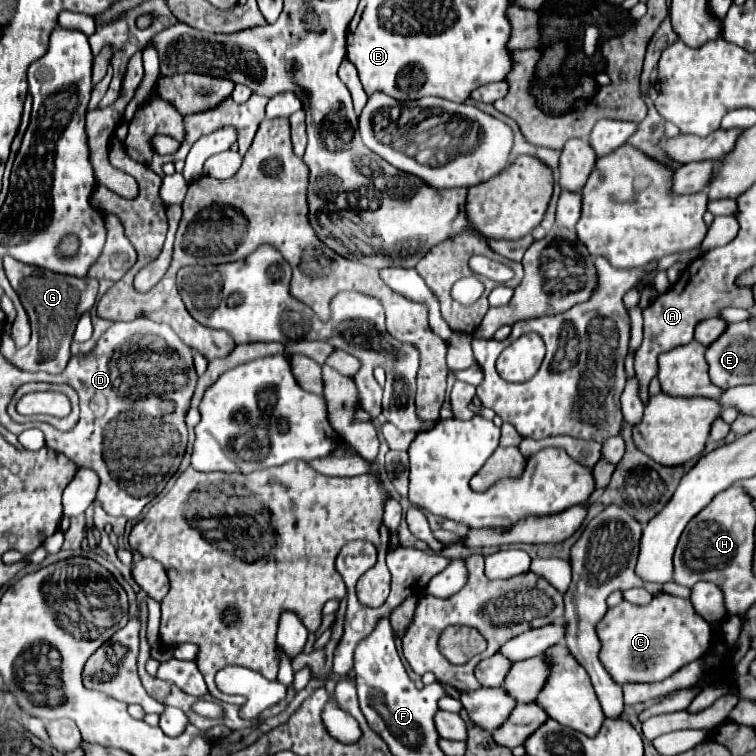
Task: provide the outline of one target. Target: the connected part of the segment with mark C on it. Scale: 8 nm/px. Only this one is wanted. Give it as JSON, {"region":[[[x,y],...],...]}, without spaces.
{"region":[[[659,593],[649,605],[619,603],[611,607],[595,627],[601,653],[599,659],[615,683],[659,683],[675,669],[703,657],[711,643],[709,625],[699,617],[689,599]]]}

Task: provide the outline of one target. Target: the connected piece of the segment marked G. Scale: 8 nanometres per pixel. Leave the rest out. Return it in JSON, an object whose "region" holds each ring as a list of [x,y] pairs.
{"region":[[[11,257],[3,259],[3,267],[7,279],[11,281],[11,287],[17,291],[17,295],[23,301],[23,307],[31,319],[31,329],[33,329],[29,345],[7,355],[7,361],[11,361],[11,365],[23,371],[61,373],[67,367],[67,361],[71,359],[69,347],[73,341],[75,325],[79,317],[95,305],[97,287],[99,287],[97,279],[89,279],[89,277],[75,279],[67,275],[55,275],[51,271],[25,265]]]}

